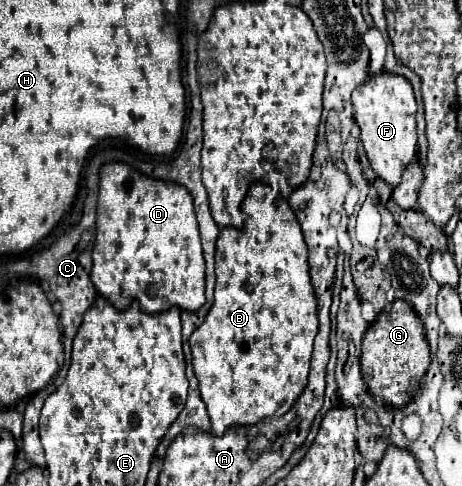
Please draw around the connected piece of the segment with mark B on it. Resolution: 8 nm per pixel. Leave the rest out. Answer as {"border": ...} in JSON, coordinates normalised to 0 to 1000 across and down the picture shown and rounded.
{"border":[[[550,374],[537,387],[537,399],[524,416],[524,436],[532,440],[532,457],[524,469],[506,465],[485,465],[476,473],[476,486],[468,494],[468,593],[463,593],[463,626],[450,638],[442,663],[416,683],[411,695],[411,720],[416,720],[416,749],[420,749],[420,770],[433,786],[433,811],[437,823],[450,840],[450,856],[459,864],[459,889],[463,893],[485,893],[494,877],[519,872],[554,872],[567,860],[580,856],[610,856],[628,844],[636,823],[649,815],[667,786],[667,757],[671,757],[671,733],[675,733],[675,708],[680,691],[688,683],[688,654],[684,654],[684,609],[680,593],[671,584],[671,564],[667,564],[667,514],[654,490],[654,469],[649,457],[641,457],[641,440],[632,440],[632,428],[623,424],[619,407],[606,407],[606,399],[589,395],[589,387],[571,374]]]}

